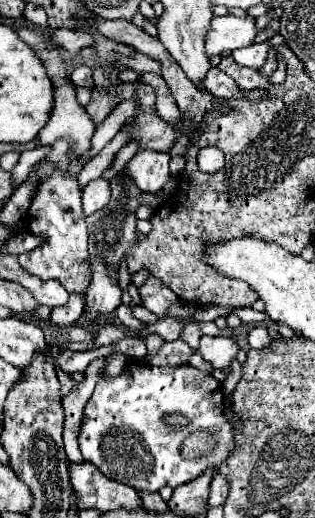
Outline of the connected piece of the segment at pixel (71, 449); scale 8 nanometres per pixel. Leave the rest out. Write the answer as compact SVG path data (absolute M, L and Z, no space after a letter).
M105 359L93 361L85 369L83 381L79 381L75 385L75 389L71 389L69 395L63 397L63 409L65 409L65 451L67 451L67 459L71 459L71 461L83 461L81 451L79 451L79 441L77 441L79 427L81 427L85 403L89 401L95 385L97 385L97 377L99 377L99 373L103 369L105 369Z

